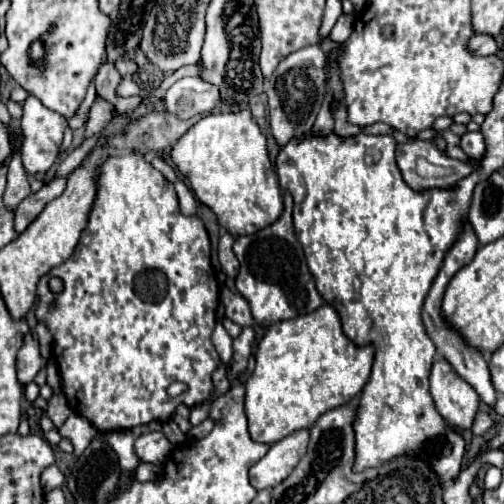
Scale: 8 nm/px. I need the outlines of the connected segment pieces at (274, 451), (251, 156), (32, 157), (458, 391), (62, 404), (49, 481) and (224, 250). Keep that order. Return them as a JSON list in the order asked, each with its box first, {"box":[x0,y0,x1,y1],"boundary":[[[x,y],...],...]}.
[{"box":[250,430,308,490],"boundary":[[[298,430],[286,440],[276,442],[268,454],[250,468],[250,484],[256,490],[274,488],[278,482],[288,478],[300,458],[306,454],[308,430]]]},{"box":[172,110,282,238],"boundary":[[[250,110],[204,116],[172,148],[172,160],[190,180],[196,198],[212,208],[220,226],[234,238],[266,228],[282,214],[282,190],[268,158],[266,138]]]},{"box":[20,96,68,174],"boundary":[[[34,96],[26,98],[20,128],[26,138],[22,144],[22,162],[28,174],[46,172],[54,164],[66,126],[68,118],[42,106]]]},{"box":[430,360,478,430],"boundary":[[[438,360],[430,374],[430,392],[444,422],[458,430],[470,430],[478,412],[478,394],[452,370],[446,360]]]},{"box":[46,394,70,428],"boundary":[[[54,394],[50,400],[48,400],[48,410],[46,414],[50,416],[50,420],[60,428],[60,424],[64,424],[64,420],[68,418],[70,414],[70,406],[66,402],[66,398],[62,394]]]},{"box":[42,464,64,492],"boundary":[[[54,464],[48,466],[48,468],[42,472],[42,488],[44,488],[44,492],[50,492],[50,490],[58,488],[62,482],[64,482],[64,476],[60,474],[60,470],[58,470]]]},{"box":[218,232,238,278],"boundary":[[[224,232],[224,234],[220,236],[220,244],[218,244],[218,258],[220,258],[222,270],[224,270],[226,276],[230,276],[230,278],[234,278],[234,276],[238,274],[238,258],[234,256],[232,246],[234,246],[234,238],[232,238],[228,232]]]}]

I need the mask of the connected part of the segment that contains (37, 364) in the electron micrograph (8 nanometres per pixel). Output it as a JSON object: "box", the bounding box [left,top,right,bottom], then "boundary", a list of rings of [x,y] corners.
{"box":[16,334,44,384],"boundary":[[[26,334],[24,338],[24,346],[18,352],[18,360],[16,360],[16,368],[18,368],[18,380],[22,384],[28,384],[34,380],[34,376],[38,374],[38,370],[42,368],[44,360],[40,356],[40,346],[38,340],[34,338],[34,334]]]}

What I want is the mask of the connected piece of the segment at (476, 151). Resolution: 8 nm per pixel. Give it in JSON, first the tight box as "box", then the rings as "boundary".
{"box":[460,132,486,160],"boundary":[[[466,132],[466,134],[462,136],[460,146],[462,146],[462,150],[464,150],[470,158],[474,158],[474,160],[480,158],[480,156],[484,154],[484,150],[486,150],[486,144],[484,144],[484,138],[482,138],[480,132]]]}

